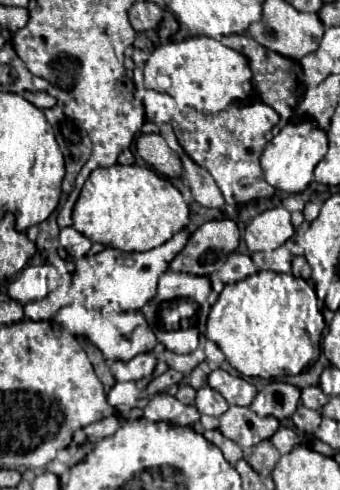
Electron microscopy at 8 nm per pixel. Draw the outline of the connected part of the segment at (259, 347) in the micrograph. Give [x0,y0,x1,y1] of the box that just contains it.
[204,271,324,379]

